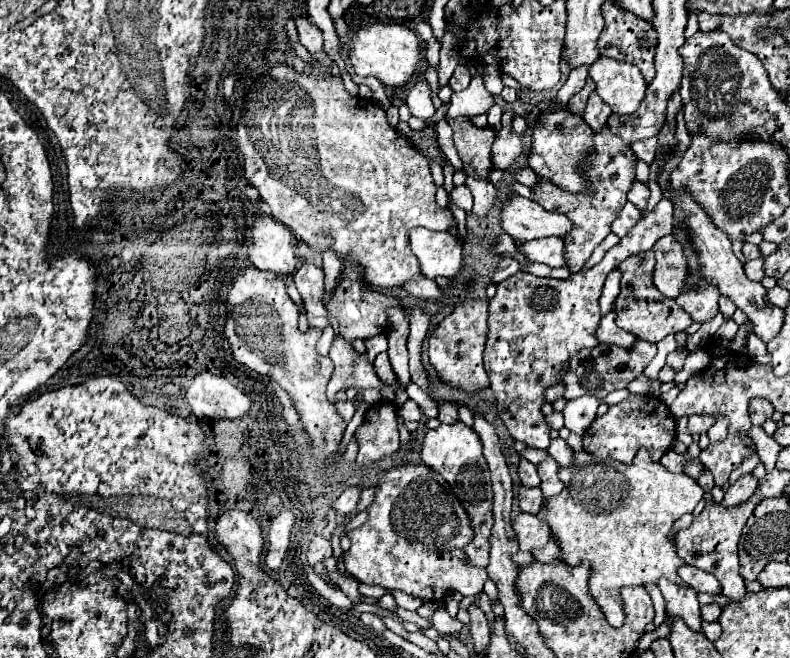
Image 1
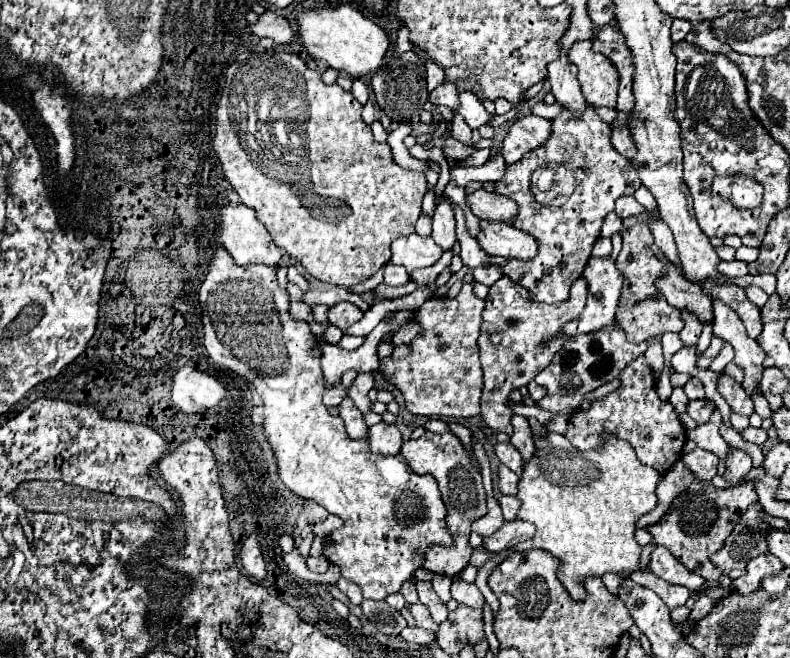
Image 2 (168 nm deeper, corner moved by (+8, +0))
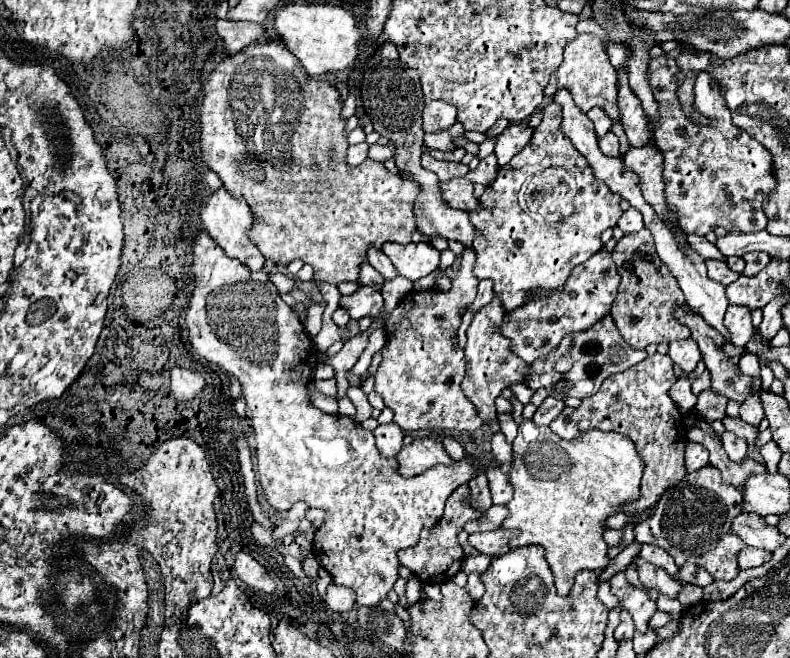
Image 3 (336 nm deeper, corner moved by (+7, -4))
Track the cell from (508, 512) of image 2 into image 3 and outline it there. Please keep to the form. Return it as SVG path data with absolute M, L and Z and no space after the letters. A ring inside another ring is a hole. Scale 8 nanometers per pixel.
M493 504L487 512L485 512L485 516L479 520L481 522L481 530L495 530L495 528L501 528L501 524L503 524L503 520L507 518L507 506L497 506L497 504Z

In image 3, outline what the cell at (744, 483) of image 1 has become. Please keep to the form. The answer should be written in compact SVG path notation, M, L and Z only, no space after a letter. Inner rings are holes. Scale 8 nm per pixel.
M723 432L721 434L721 442L723 442L723 448L727 452L727 456L733 460L733 462L743 462L745 456L747 456L747 444L737 438L733 432Z

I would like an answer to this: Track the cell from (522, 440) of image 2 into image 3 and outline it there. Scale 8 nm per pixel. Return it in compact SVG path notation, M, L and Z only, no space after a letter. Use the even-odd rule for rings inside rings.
M499 414L499 422L501 422L501 432L505 434L507 442L511 444L517 436L517 424L513 422L513 416L511 414Z

